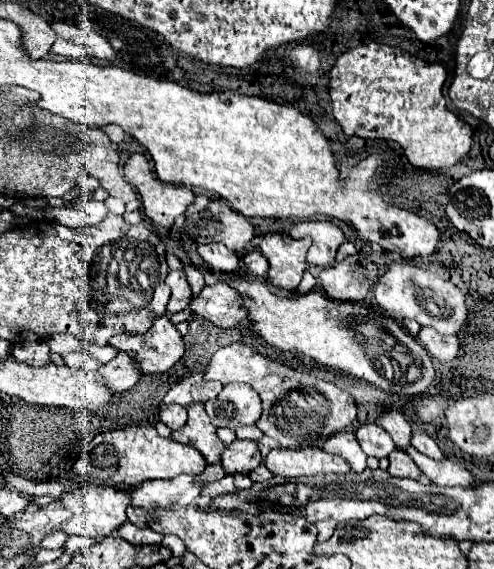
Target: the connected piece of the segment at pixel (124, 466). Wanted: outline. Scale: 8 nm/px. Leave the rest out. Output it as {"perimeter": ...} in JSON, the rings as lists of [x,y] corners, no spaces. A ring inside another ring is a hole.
{"perimeter":[[[127,426],[97,434],[75,464],[77,474],[95,478],[111,486],[137,486],[145,480],[171,480],[179,474],[197,476],[205,470],[205,458],[187,444],[179,444],[171,438],[161,438],[155,426]]]}

